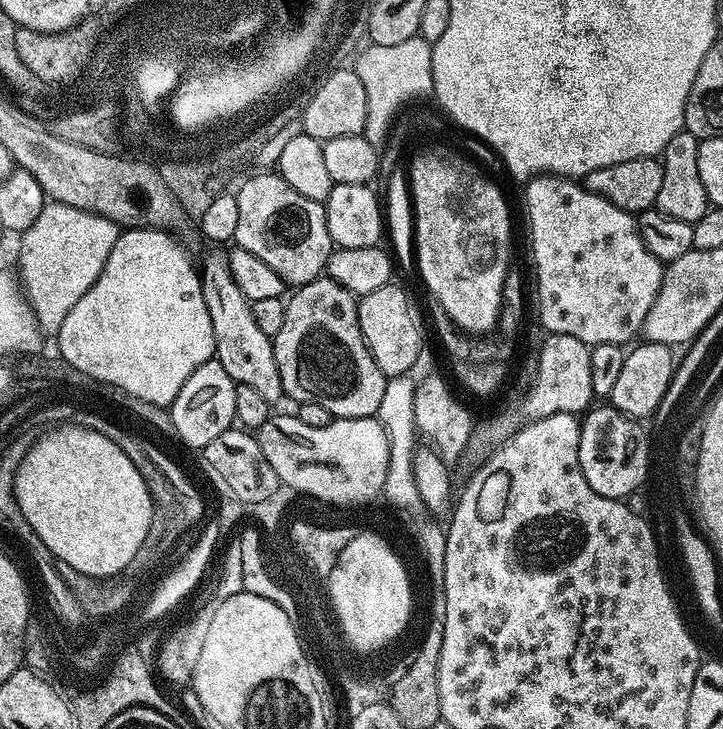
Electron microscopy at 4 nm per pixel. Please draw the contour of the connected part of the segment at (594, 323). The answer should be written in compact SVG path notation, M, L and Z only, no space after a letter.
M537 174L523 185L524 208L528 211L528 228L532 231L532 256L536 259L536 300L540 303L540 324L545 328L545 333L554 336L573 336L589 346L594 344L619 344L627 345L627 340L635 341L636 334L643 329L644 319L655 296L659 292L660 283L663 280L665 265L642 242L638 231L638 220L635 215L618 206L614 206L606 198L602 198L596 192L590 192L583 183L572 178L565 178L555 174Z

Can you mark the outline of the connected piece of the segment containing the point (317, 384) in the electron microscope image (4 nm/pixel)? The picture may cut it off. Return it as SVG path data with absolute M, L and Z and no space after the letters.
M331 278L311 280L308 284L299 285L293 292L296 293L292 297L289 295L286 300L286 318L282 322L282 330L278 330L278 334L271 337L284 396L300 404L326 406L333 418L375 417L388 380L378 362L374 362L364 341L356 310L357 297Z

